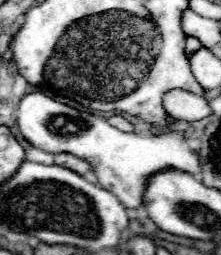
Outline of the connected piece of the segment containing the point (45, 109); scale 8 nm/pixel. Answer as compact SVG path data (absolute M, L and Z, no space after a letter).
M40 91L22 97L18 105L18 129L30 145L46 153L70 153L90 161L92 169L98 175L98 183L104 189L112 191L128 209L138 209L144 203L144 193L152 175L168 169L176 169L190 175L200 173L200 159L194 151L188 149L180 133L164 133L150 137L122 133L110 123L106 123L104 117L58 103Z

